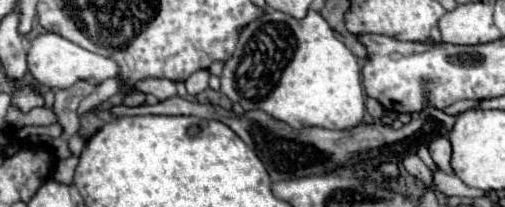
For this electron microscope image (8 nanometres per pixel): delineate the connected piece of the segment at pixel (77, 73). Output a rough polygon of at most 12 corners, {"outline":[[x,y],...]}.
{"outline":[[38,35],[28,71],[52,89],[98,85],[118,63],[56,35]]}

